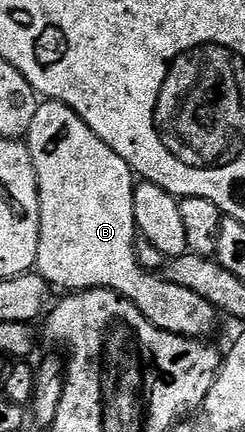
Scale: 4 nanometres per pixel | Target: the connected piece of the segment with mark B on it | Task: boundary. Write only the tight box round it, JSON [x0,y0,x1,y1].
[26,100,217,339]

